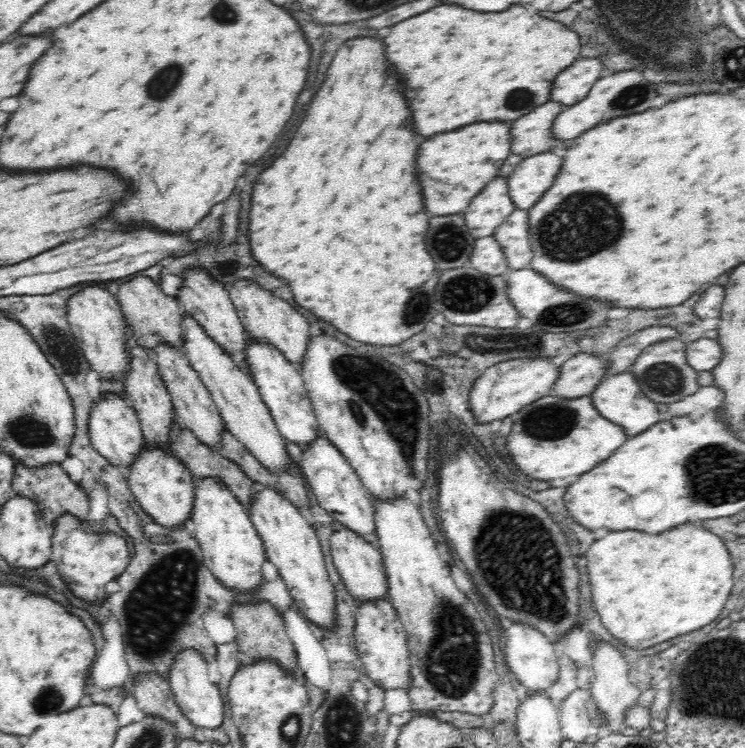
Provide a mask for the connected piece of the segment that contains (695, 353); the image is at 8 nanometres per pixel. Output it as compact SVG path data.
M699 338L687 346L688 362L700 371L713 371L724 358L719 339Z

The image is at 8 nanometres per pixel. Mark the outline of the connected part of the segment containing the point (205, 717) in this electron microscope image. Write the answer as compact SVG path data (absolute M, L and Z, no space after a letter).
M186 646L174 656L171 666L168 667L167 678L176 702L193 725L214 729L223 723L224 696L220 684L210 680L208 665L209 661L201 650Z

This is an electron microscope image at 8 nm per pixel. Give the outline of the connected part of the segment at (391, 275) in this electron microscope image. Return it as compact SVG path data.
M382 33L358 34L352 38L346 38L338 52L334 54L328 78L314 96L310 110L306 112L302 124L294 132L294 138L286 152L268 168L264 170L254 186L252 196L252 210L250 210L250 240L254 246L254 255L268 270L276 272L278 276L284 276L294 290L296 302L300 302L304 308L310 308L330 324L334 324L340 332L348 334L350 338L356 338L360 342L368 344L398 344L412 335L418 333L439 311L436 300L437 286L440 280L440 270L437 262L430 256L426 248L426 240L410 240L410 238L424 238L430 228L430 216L424 206L424 190L420 182L420 170L418 170L418 152L422 144L422 136L416 132L414 112L408 104L408 88L402 86L402 78L394 66L394 62L386 56L386 43Z

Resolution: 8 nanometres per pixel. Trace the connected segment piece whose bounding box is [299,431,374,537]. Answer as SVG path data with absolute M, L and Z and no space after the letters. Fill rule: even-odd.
M321 431L314 436L314 440L302 445L302 449L302 461L299 466L317 501L333 516L335 522L373 537L374 507L371 495L345 454Z

